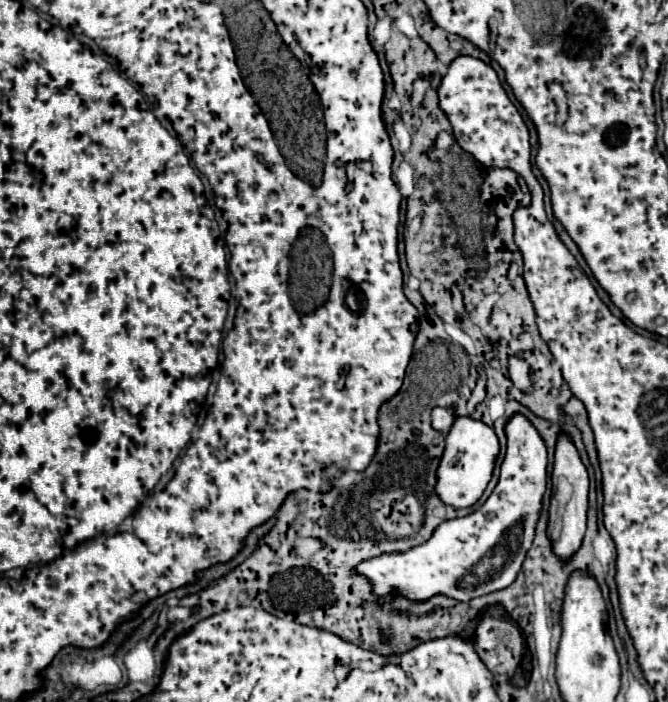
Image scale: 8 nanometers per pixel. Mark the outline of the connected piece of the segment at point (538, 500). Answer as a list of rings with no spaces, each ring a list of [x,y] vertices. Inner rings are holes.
[[[514,413],[506,421],[504,433],[506,453],[500,465],[498,483],[478,511],[444,521],[434,531],[432,539],[420,547],[406,553],[378,555],[356,567],[358,573],[372,581],[374,593],[380,595],[382,601],[390,599],[390,589],[410,599],[428,599],[436,593],[444,593],[458,601],[470,601],[504,589],[516,579],[540,519],[548,459],[540,433],[522,413]]]

